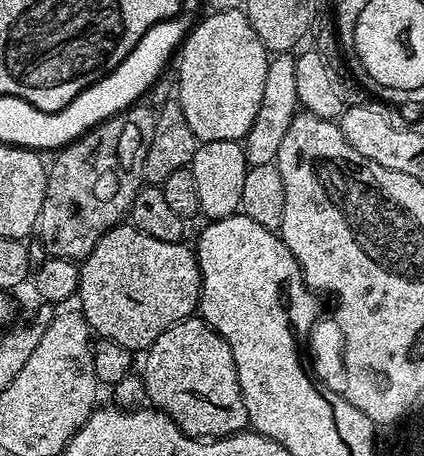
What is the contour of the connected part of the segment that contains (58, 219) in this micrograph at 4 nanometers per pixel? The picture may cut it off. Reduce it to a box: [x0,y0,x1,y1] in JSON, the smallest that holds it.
[38,106,156,261]

